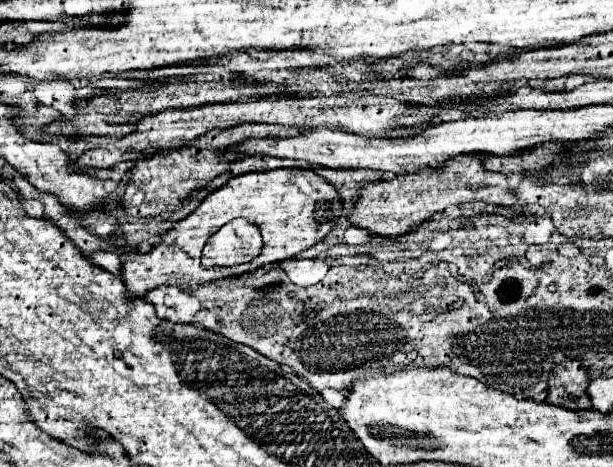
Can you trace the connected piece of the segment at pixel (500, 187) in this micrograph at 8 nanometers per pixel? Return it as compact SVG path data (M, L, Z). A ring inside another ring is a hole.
M467 154L467 156L457 156L455 160L447 160L443 168L423 168L417 172L399 174L393 180L363 184L359 188L357 200L353 202L349 222L377 236L395 238L397 234L415 230L415 226L429 220L433 214L443 212L447 206L469 200L483 200L491 204L511 206L515 202L515 196L511 194L507 178L503 174L485 170L481 166L479 156Z

